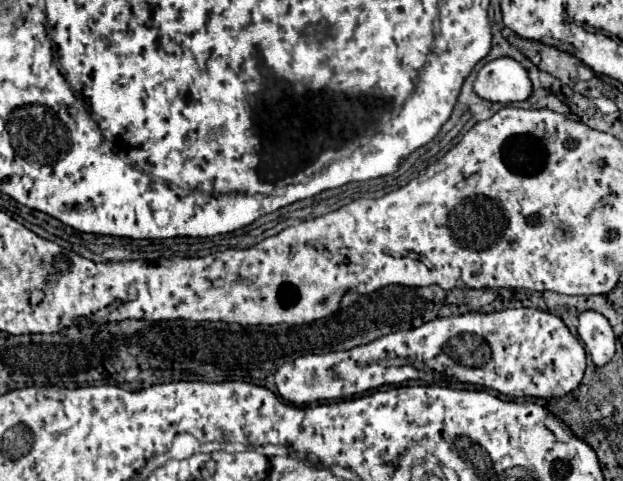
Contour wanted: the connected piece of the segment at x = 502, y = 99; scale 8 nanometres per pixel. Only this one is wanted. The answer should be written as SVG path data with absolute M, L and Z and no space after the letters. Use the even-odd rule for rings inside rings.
M496 58L480 68L474 80L474 92L490 102L512 104L530 96L532 82L514 58Z

